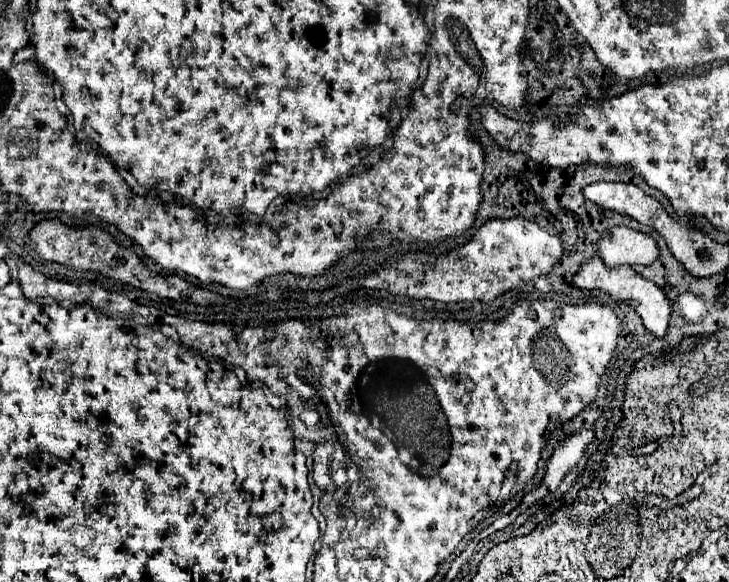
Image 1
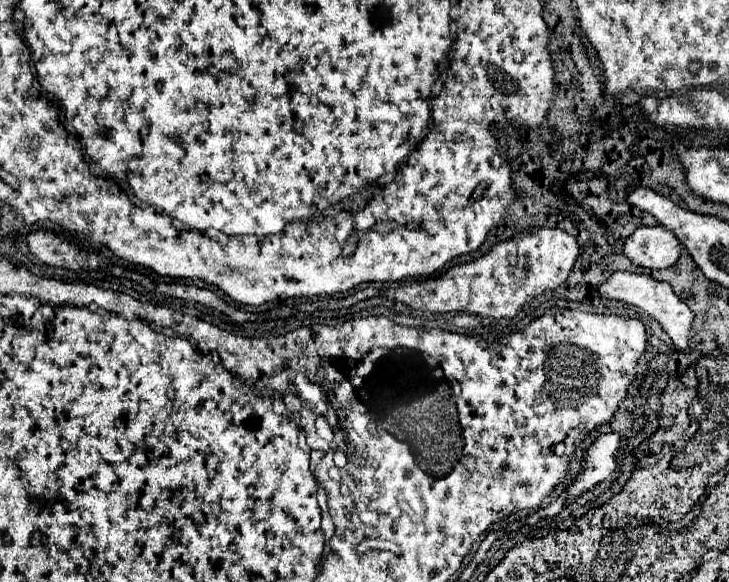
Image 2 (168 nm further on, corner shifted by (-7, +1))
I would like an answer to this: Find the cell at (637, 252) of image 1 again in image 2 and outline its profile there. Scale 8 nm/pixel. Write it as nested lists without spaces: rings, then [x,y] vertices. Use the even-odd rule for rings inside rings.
[[[639,227],[623,243],[623,255],[647,269],[665,269],[677,263],[681,243],[665,227]]]

